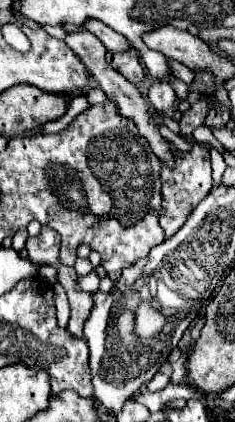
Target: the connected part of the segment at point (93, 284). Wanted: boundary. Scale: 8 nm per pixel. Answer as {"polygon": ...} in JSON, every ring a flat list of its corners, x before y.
{"polygon":[[91,270,87,276,83,276,83,278,79,278,79,286,83,288,83,290,87,290,87,292,97,292,99,290,99,276,97,276,97,272,95,270]]}

